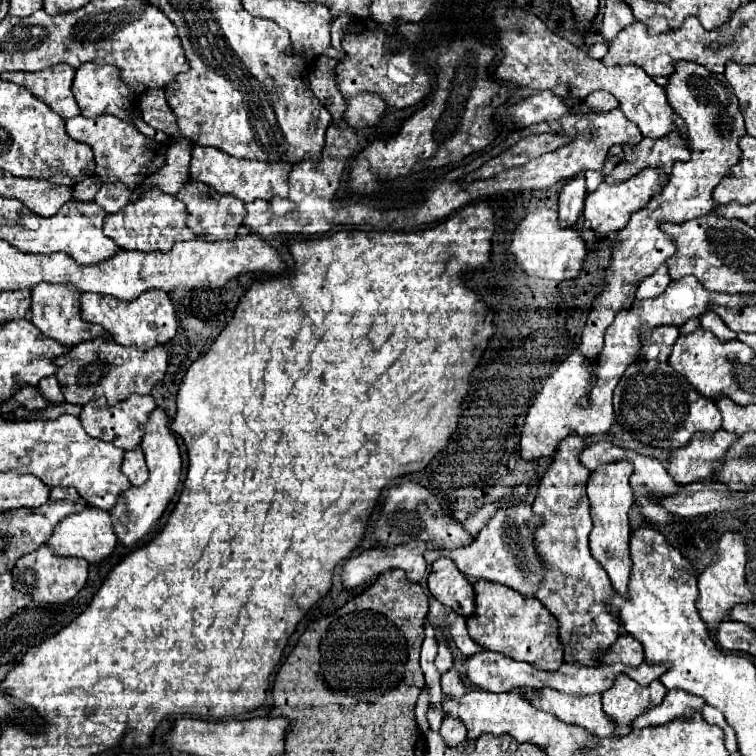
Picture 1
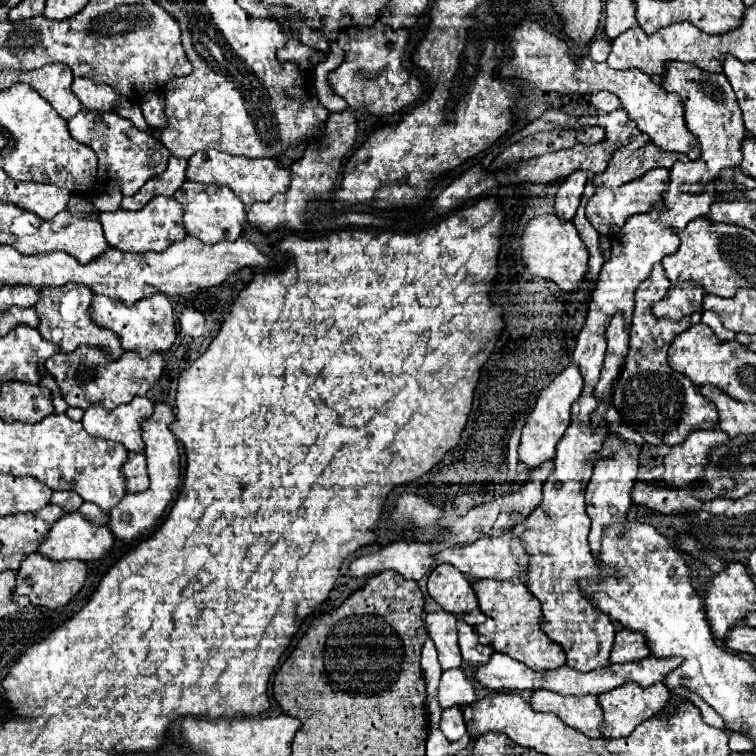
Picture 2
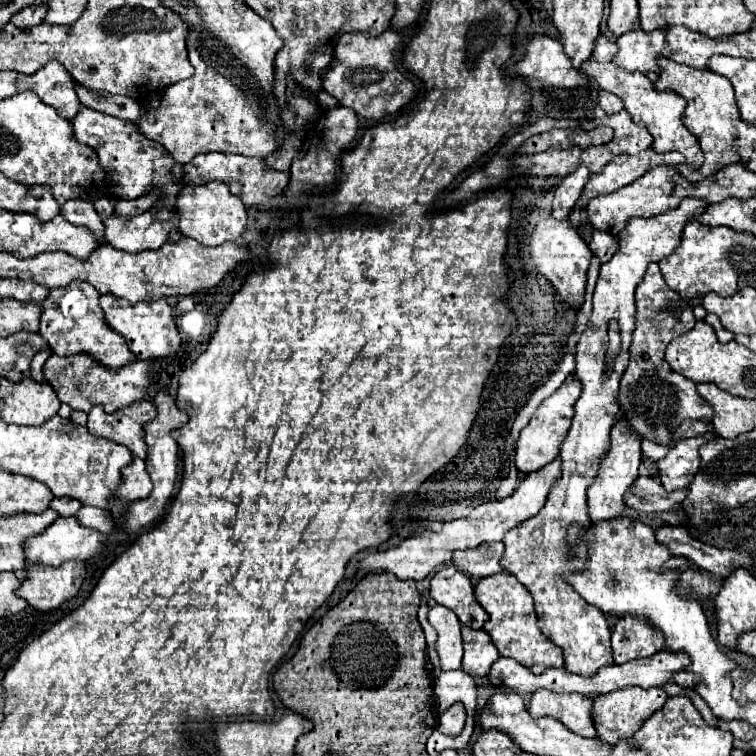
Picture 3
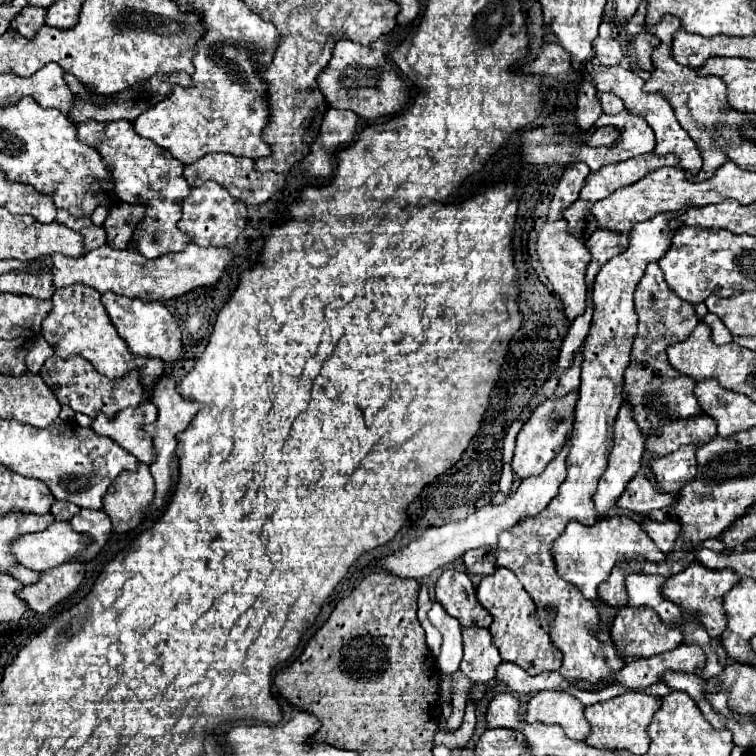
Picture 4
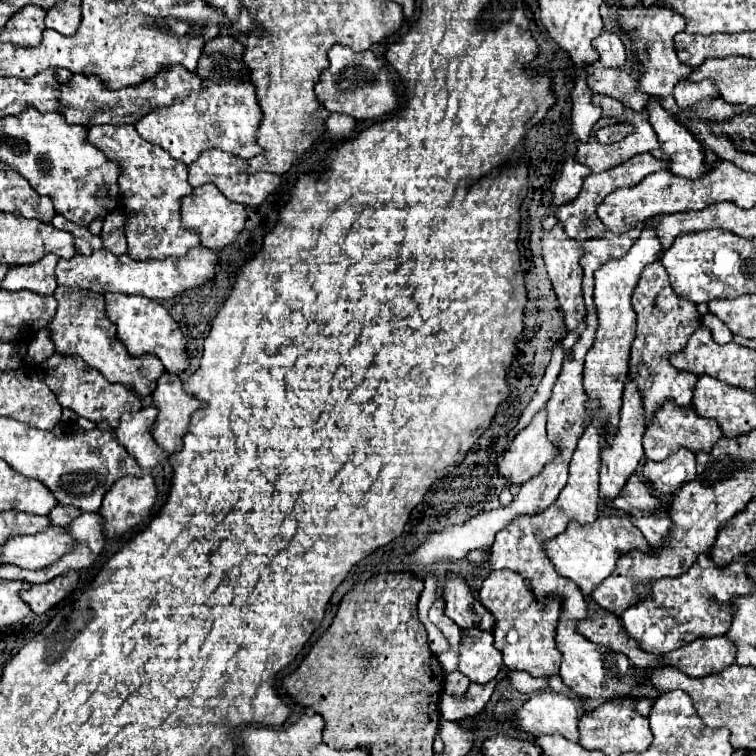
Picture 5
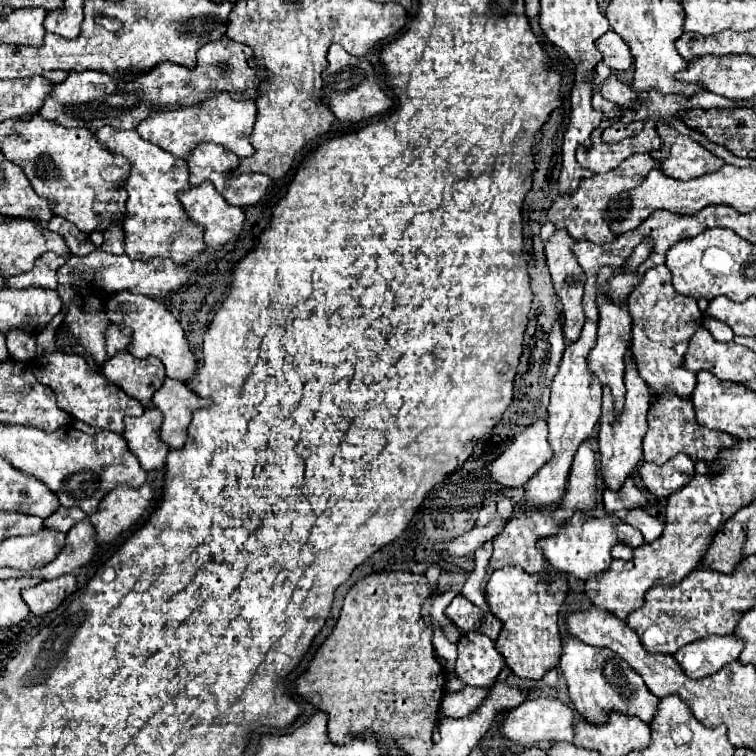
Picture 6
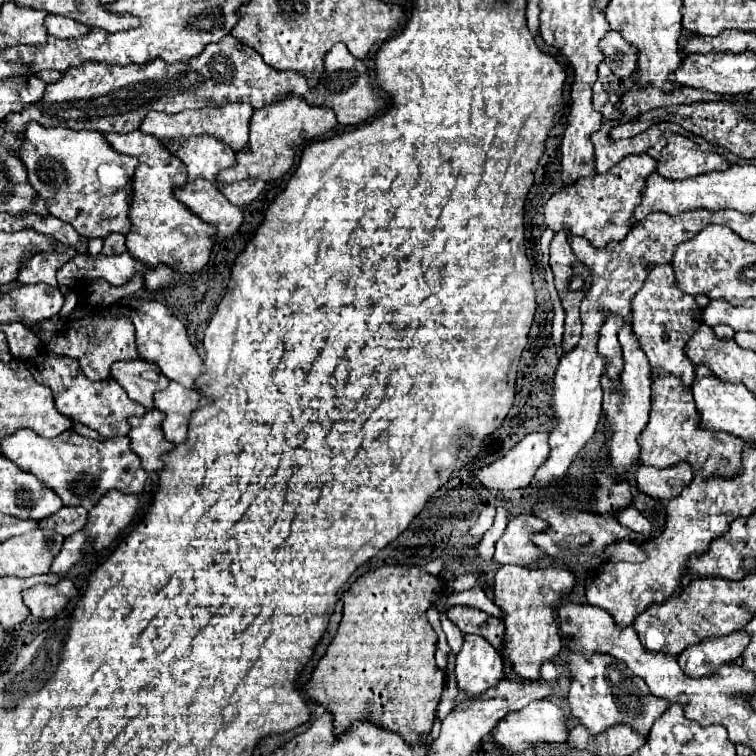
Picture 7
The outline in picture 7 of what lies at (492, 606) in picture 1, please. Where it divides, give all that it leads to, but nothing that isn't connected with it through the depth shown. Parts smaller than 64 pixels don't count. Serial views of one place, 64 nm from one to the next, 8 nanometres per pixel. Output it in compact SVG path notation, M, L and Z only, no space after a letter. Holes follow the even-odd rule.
M514 564L502 566L494 580L492 580L492 594L494 594L494 604L502 610L504 614L504 624L506 624L506 634L504 634L504 642L502 642L502 656L506 660L512 662L514 672L524 678L524 680L538 680L540 678L540 666L546 660L554 660L560 650L562 650L562 640L560 640L560 632L556 626L556 618L554 618L554 610L562 604L562 600L570 594L574 586L574 574L568 572L568 568L520 568Z

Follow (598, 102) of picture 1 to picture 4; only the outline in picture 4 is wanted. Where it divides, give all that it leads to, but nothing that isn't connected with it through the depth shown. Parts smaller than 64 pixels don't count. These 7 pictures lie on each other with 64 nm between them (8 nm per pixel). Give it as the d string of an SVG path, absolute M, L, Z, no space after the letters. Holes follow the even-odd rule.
M598 92L598 100L602 104L602 112L604 114L618 114L624 110L624 102L614 96L614 94L606 94L606 92Z

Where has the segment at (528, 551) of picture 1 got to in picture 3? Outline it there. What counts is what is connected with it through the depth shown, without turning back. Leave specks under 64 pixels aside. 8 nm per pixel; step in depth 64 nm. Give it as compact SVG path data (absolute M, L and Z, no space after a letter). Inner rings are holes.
M486 542L476 548L452 552L450 562L468 576L484 578L498 572L506 572L506 568L500 562L502 556L504 556L504 542Z

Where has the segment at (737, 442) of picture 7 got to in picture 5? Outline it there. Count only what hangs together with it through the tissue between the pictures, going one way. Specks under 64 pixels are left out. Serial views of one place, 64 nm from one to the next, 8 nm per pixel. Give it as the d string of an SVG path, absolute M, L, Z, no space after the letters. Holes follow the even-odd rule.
M664 404L664 408L660 408L660 412L656 414L656 424L650 424L646 428L644 452L646 452L648 460L660 462L660 460L668 458L670 454L674 454L682 446L692 452L698 452L698 450L708 452L708 448L712 448L712 442L716 442L718 438L720 438L720 428L718 428L716 420L702 418L694 410L680 412L680 408L676 408L676 404Z

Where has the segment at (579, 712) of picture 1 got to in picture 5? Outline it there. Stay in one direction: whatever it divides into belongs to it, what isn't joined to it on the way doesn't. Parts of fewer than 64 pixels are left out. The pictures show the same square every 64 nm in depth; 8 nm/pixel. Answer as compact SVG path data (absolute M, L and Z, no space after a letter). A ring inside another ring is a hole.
M540 692L516 712L516 724L530 736L560 732L564 738L578 742L578 722L576 700L556 692Z

